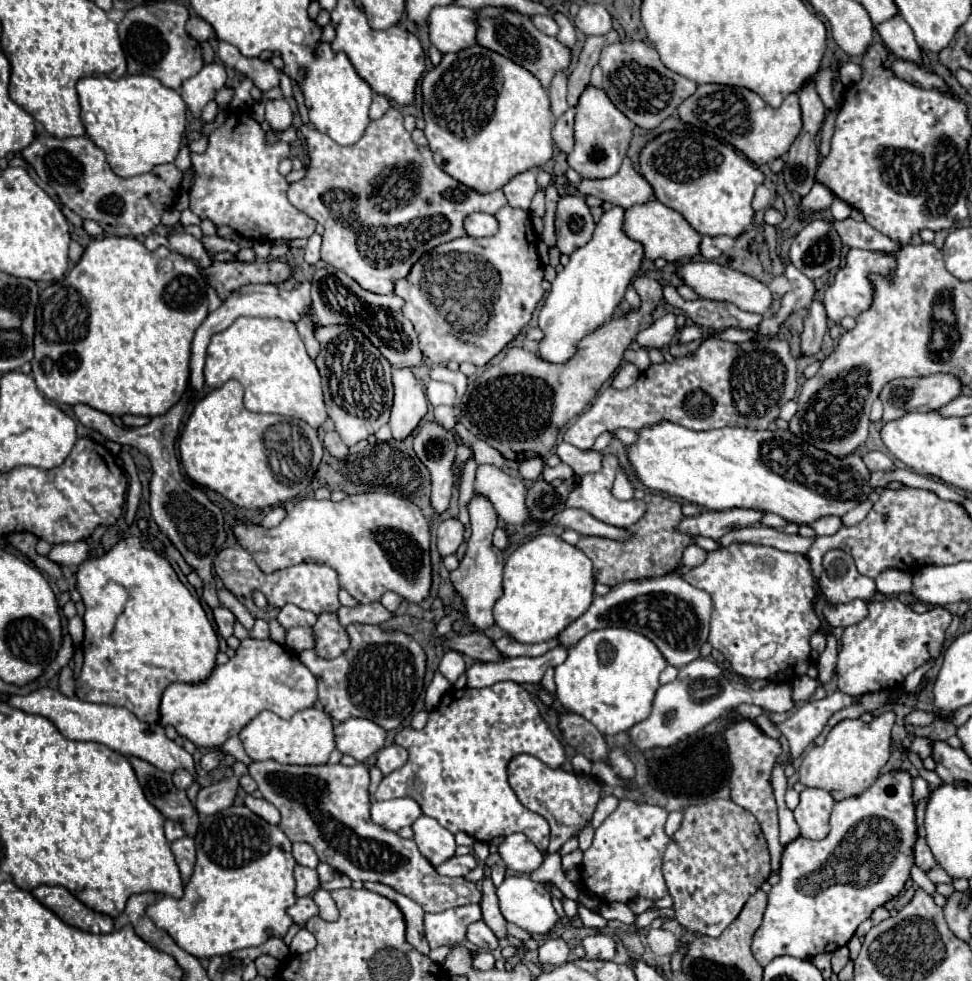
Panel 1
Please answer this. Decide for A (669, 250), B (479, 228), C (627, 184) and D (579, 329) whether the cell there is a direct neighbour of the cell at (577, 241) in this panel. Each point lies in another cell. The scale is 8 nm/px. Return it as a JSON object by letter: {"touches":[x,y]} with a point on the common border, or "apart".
{"A":"apart","B":"apart","C":{"touches":[578,192]},"D":{"touches":[587,242]}}

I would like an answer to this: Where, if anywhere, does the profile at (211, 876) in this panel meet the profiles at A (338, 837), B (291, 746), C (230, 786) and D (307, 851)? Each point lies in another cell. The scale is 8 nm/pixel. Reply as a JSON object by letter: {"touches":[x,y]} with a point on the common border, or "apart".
{"A":{"touches":[284,833]},"B":"apart","C":{"touches":[217,812]},"D":{"touches":[292,853]}}

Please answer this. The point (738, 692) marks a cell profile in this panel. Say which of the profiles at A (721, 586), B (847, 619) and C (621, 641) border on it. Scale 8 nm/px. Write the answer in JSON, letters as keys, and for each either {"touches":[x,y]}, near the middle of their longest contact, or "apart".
{"A":{"touches":[780,682]},"B":"apart","C":{"touches":[650,711]}}

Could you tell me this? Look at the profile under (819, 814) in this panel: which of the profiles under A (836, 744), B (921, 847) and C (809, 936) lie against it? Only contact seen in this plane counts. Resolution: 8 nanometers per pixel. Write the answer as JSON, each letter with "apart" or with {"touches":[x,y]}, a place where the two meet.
{"A":{"touches":[824,790]},"B":"apart","C":{"touches":[828,831]}}

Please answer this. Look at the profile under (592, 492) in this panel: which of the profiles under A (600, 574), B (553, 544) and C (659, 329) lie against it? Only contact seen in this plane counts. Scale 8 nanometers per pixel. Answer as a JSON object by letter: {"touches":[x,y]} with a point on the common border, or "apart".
{"A":{"touches":[642,515]},"B":"apart","C":"apart"}

